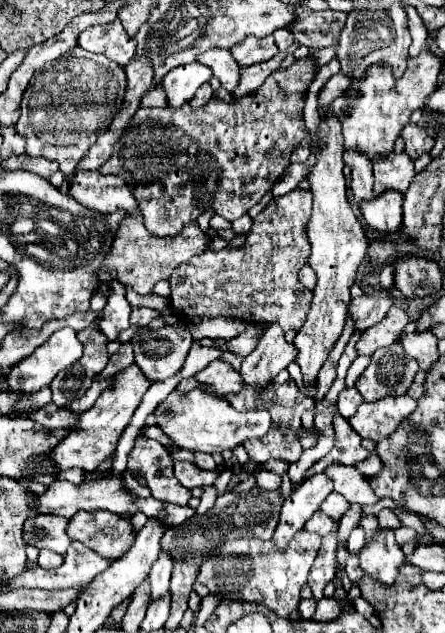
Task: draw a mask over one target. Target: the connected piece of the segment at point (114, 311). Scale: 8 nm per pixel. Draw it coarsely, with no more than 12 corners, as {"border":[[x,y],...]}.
{"border":[[110,282],[112,292],[100,318],[108,342],[130,326],[132,306],[124,286]]}

